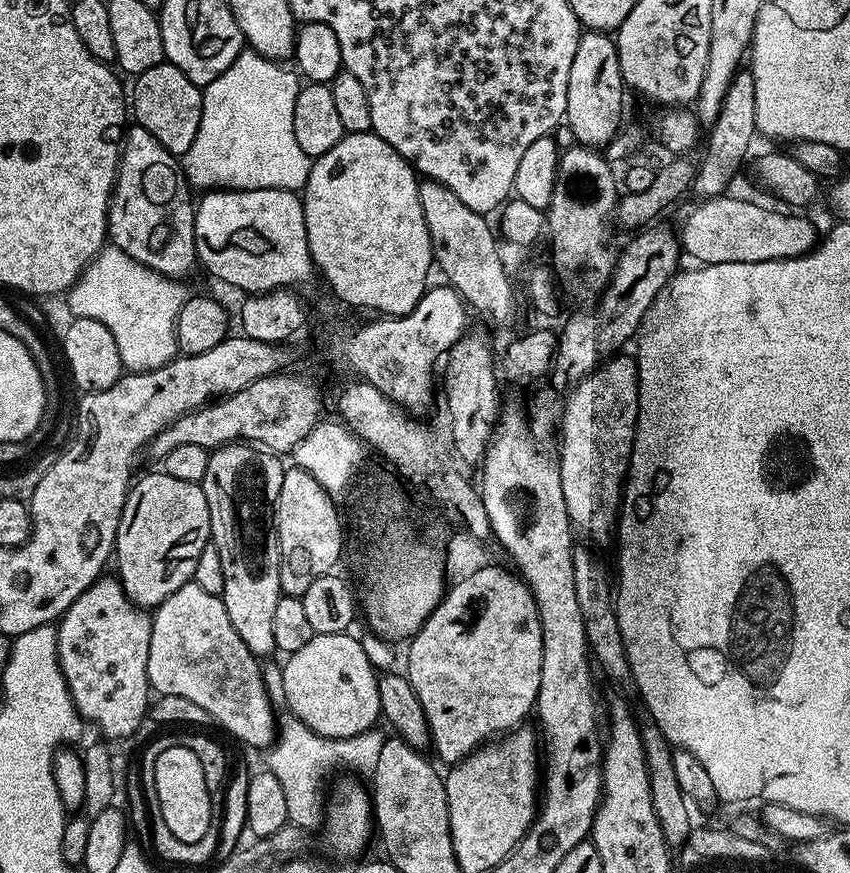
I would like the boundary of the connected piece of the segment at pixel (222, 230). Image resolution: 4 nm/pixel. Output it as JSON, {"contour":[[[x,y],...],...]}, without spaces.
{"contour":[[[263,188],[262,190],[242,190],[241,192],[233,192],[231,190],[208,190],[203,193],[204,196],[195,205],[196,213],[196,259],[202,265],[204,263],[204,268],[212,276],[217,276],[220,280],[225,280],[232,288],[241,288],[244,294],[263,294],[265,292],[272,292],[275,288],[287,288],[291,289],[293,286],[300,286],[296,284],[304,284],[308,279],[311,278],[312,272],[314,273],[314,261],[312,259],[312,251],[308,245],[308,231],[306,230],[306,218],[304,217],[304,201],[295,191],[286,188]]]}

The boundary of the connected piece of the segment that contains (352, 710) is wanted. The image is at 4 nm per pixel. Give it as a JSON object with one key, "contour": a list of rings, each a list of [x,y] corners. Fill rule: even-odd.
{"contour":[[[348,632],[338,634],[312,635],[310,642],[297,652],[291,653],[283,661],[287,711],[297,716],[303,723],[320,736],[330,739],[348,739],[373,727],[381,719],[380,699],[378,698],[378,672],[372,669],[368,652]]]}

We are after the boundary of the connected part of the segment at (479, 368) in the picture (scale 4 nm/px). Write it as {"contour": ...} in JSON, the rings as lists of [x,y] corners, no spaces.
{"contour":[[[480,328],[465,331],[447,351],[443,364],[444,392],[448,395],[448,416],[452,419],[451,449],[461,465],[479,465],[488,449],[501,407],[491,338]]]}

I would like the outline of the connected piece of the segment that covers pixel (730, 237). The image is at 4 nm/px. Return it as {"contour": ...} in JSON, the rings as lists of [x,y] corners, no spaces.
{"contour":[[[721,194],[711,198],[701,199],[684,216],[684,221],[678,227],[680,247],[688,252],[701,265],[721,264],[722,262],[783,262],[786,258],[804,256],[817,247],[816,228],[804,216],[787,216],[784,212],[775,212],[772,208],[763,208],[752,200],[739,200],[736,196]]]}

